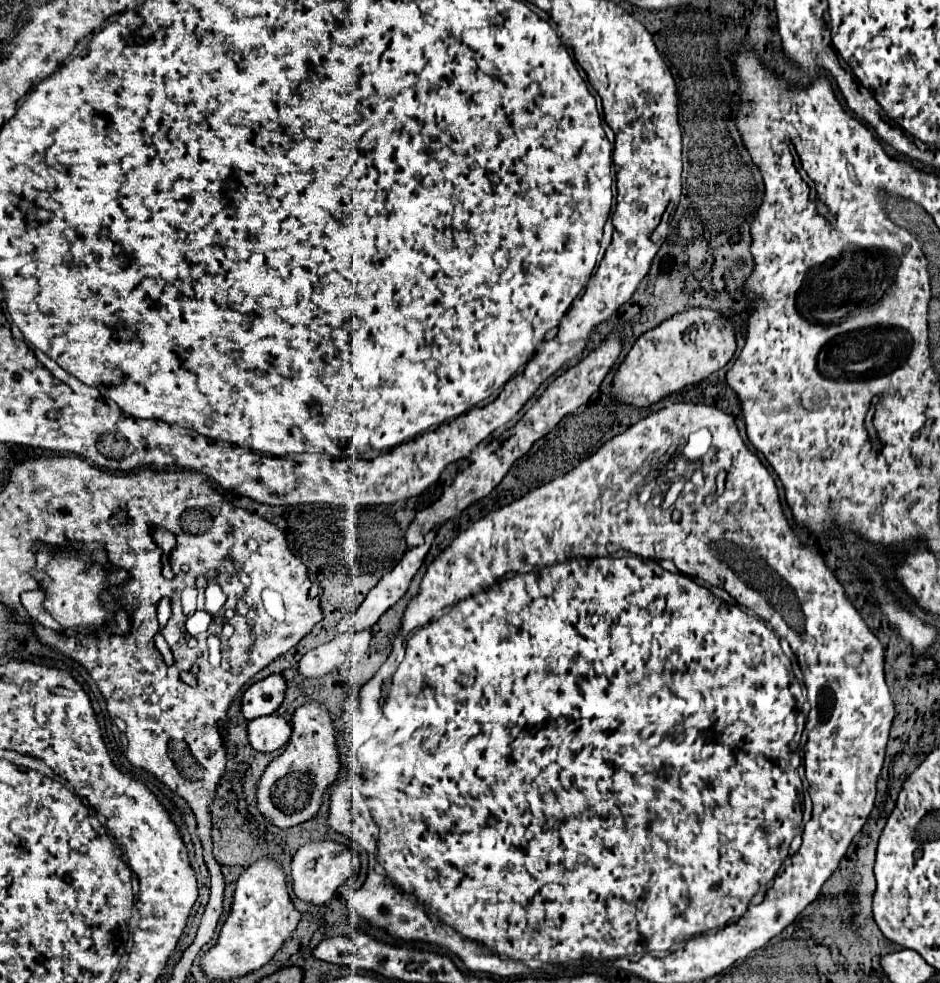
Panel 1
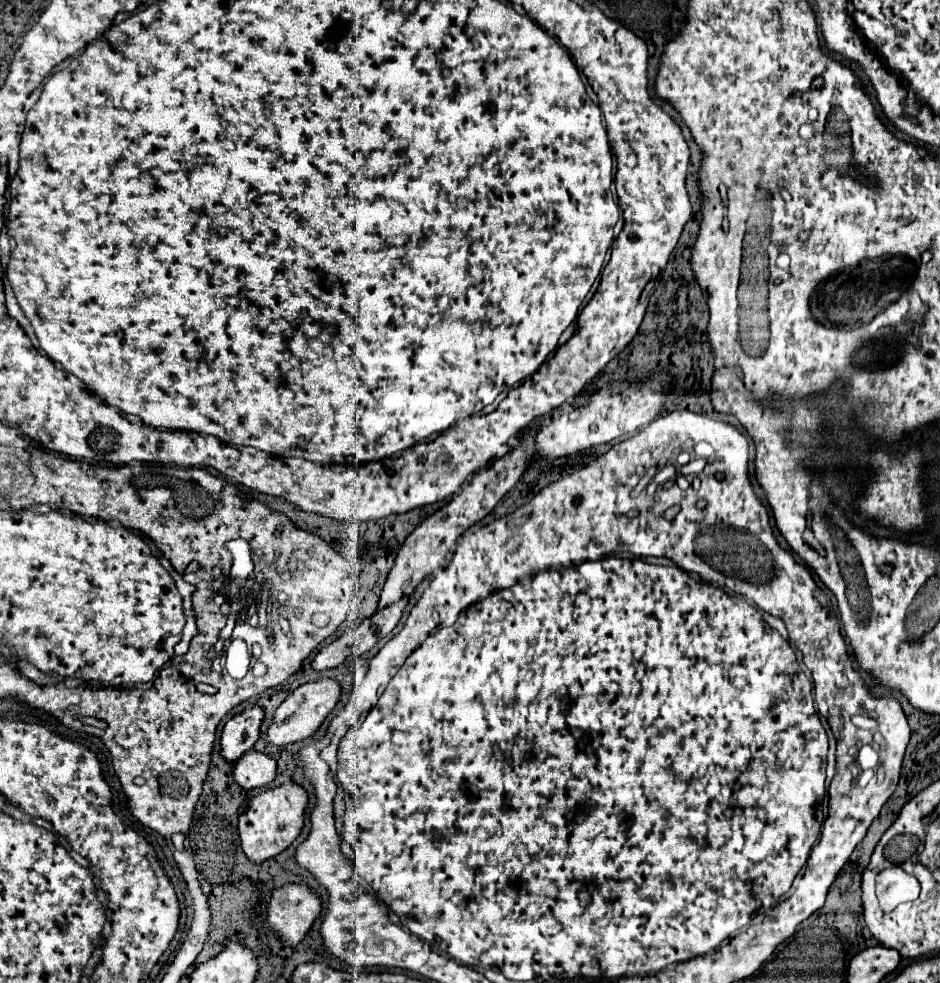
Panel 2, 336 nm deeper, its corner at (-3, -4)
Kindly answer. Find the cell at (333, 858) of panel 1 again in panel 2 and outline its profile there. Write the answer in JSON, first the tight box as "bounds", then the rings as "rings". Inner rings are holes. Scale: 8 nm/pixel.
{"bounds":[266,884,320,946],"rings":[[[286,884],[272,892],[266,922],[286,946],[298,946],[312,928],[320,910],[320,898],[308,886]]]}

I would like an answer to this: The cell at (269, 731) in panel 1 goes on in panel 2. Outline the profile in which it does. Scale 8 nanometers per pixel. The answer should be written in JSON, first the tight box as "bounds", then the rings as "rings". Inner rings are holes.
{"bounds":[232,750,276,790],"rings":[[[250,750],[234,764],[232,776],[234,776],[236,784],[240,784],[240,788],[244,788],[244,790],[262,788],[274,780],[276,760],[266,756],[264,752]]]}

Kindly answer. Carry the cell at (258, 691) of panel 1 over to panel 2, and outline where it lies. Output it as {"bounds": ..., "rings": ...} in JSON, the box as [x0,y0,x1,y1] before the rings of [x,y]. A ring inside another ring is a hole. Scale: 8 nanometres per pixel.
{"bounds":[220,706,264,764],"rings":[[[254,706],[244,710],[242,714],[230,718],[224,724],[222,736],[220,736],[220,746],[222,746],[222,756],[234,764],[242,754],[252,750],[260,736],[260,724],[262,724],[264,712]]]}

